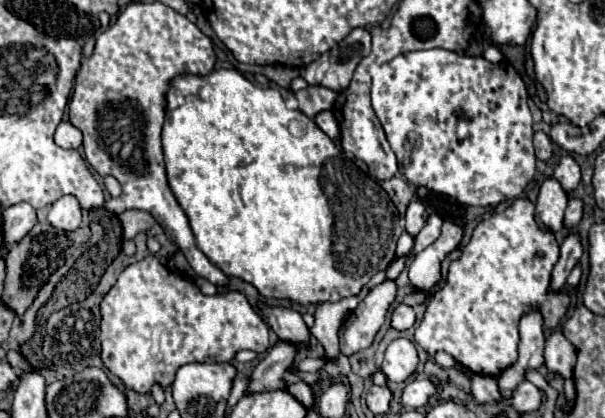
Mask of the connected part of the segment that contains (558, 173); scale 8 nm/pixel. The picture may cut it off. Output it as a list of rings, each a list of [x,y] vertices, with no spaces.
[[[564,156],[554,170],[554,178],[570,194],[580,184],[580,166],[576,164],[576,160],[572,156]]]

